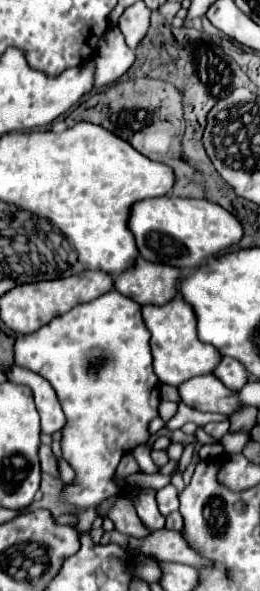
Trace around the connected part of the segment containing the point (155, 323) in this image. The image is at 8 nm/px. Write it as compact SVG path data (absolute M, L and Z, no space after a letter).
M176 298L164 306L142 306L142 316L152 334L150 346L154 356L154 372L162 384L180 386L192 376L212 374L212 368L216 368L222 360L220 352L216 352L212 344L200 342L196 332L196 312L192 312L192 306L186 300Z

